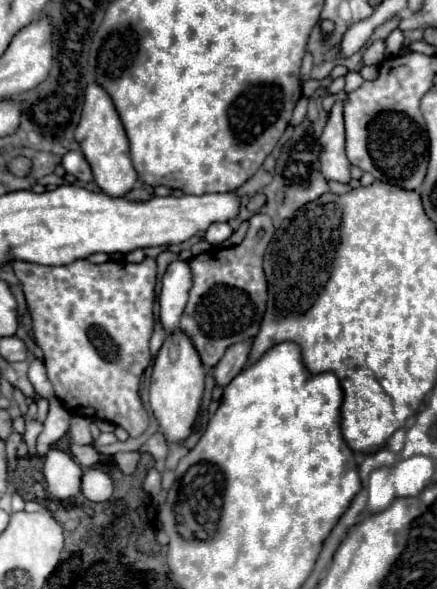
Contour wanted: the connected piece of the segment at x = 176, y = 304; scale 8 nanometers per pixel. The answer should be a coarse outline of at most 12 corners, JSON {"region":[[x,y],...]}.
{"region":[[186,261],[168,265],[158,295],[166,335],[178,329],[192,287]]}

